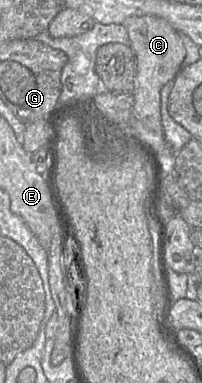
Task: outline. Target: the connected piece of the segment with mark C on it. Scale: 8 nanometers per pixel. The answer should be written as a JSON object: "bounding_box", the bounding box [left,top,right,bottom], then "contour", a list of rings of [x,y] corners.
{"bounding_box":[123,16,186,135],"contour":[[[155,16],[129,17],[123,24],[128,33],[131,49],[137,59],[137,74],[133,91],[134,115],[149,130],[164,135],[160,116],[160,92],[162,87],[180,71],[186,50],[182,39],[175,29],[165,20]]]}

